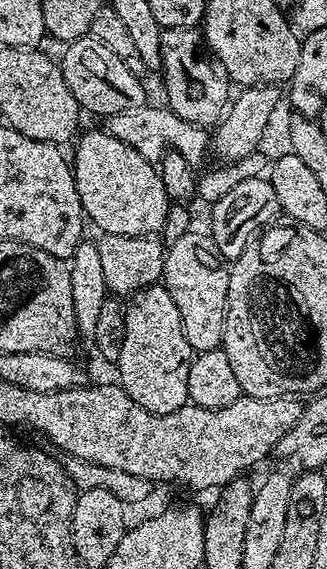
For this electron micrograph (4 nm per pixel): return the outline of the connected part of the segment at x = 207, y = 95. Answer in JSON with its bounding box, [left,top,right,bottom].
[161,26,233,126]

